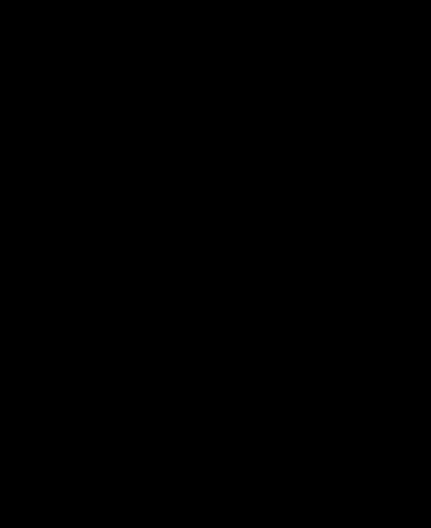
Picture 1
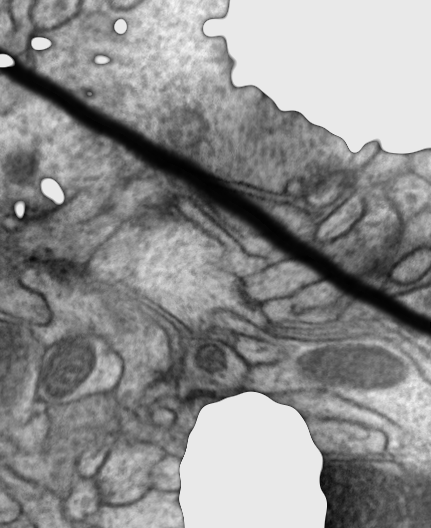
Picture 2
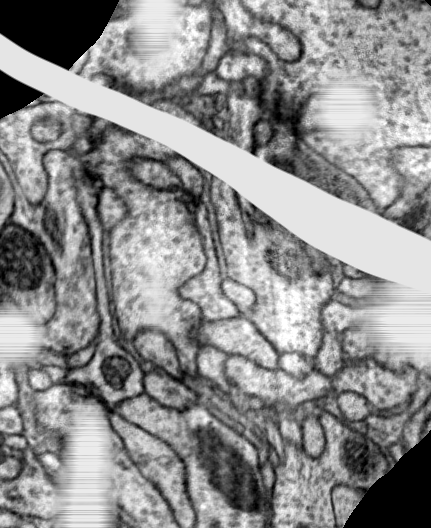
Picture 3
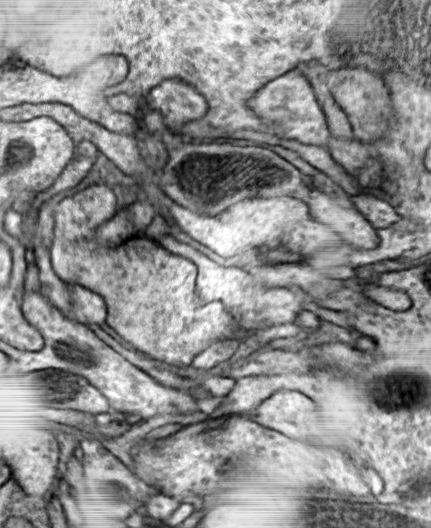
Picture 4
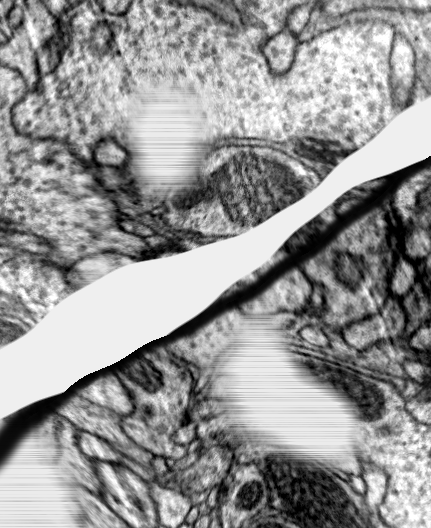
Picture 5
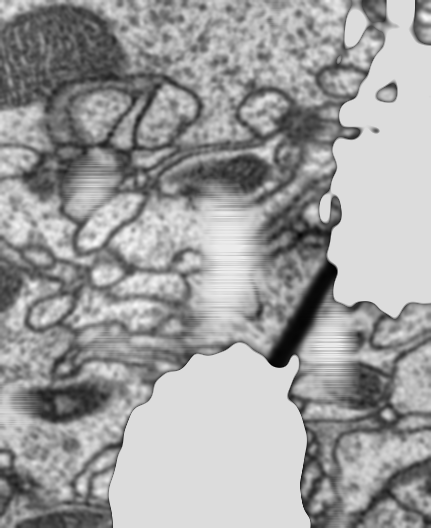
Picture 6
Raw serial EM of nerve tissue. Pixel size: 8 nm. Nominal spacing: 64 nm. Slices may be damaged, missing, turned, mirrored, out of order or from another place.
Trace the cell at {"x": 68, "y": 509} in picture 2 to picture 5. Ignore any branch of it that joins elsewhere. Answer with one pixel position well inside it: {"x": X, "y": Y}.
{"x": 76, "y": 469}

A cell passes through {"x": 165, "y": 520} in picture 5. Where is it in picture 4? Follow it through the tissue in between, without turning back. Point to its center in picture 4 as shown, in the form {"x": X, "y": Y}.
{"x": 162, "y": 508}

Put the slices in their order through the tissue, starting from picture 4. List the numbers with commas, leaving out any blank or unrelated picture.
4, 6, 3, 2, 5

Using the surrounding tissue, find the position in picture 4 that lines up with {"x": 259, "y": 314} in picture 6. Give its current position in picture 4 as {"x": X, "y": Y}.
{"x": 193, "y": 305}

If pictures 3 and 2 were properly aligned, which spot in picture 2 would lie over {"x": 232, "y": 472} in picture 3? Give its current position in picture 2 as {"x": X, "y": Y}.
{"x": 368, "y": 365}

